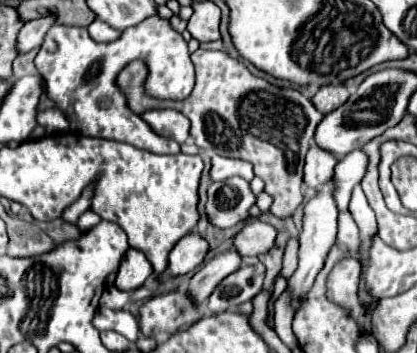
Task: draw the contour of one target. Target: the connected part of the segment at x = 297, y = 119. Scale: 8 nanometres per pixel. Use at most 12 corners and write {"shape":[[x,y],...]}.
{"shape":[[225,52],[191,54],[195,88],[159,100],[133,60],[117,86],[135,114],[179,110],[199,148],[251,162],[293,216],[323,114]]}

